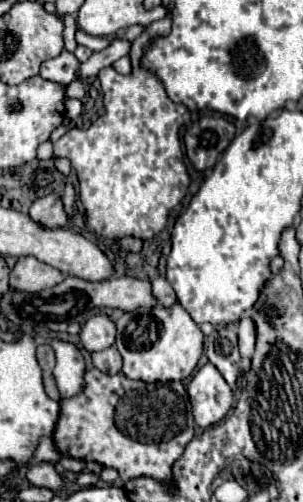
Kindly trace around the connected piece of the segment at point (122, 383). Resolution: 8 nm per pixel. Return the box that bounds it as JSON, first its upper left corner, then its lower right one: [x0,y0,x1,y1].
[53,368,195,482]

